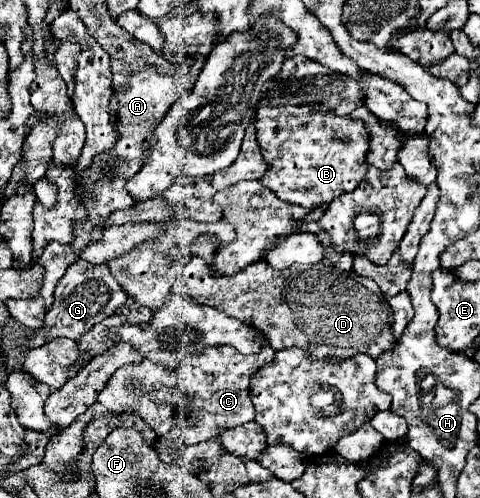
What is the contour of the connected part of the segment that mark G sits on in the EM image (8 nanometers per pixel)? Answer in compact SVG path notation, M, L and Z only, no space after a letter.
M79 259L73 265L69 265L65 275L57 283L55 301L51 305L51 311L45 317L45 325L39 330L33 331L31 335L21 337L19 347L25 347L25 349L41 347L57 337L69 337L73 341L79 341L87 331L93 329L93 325L115 315L117 309L121 305L125 305L125 301L127 301L127 293L123 293L123 289L117 285L117 281L113 279L113 275L105 263L91 265L83 259Z

